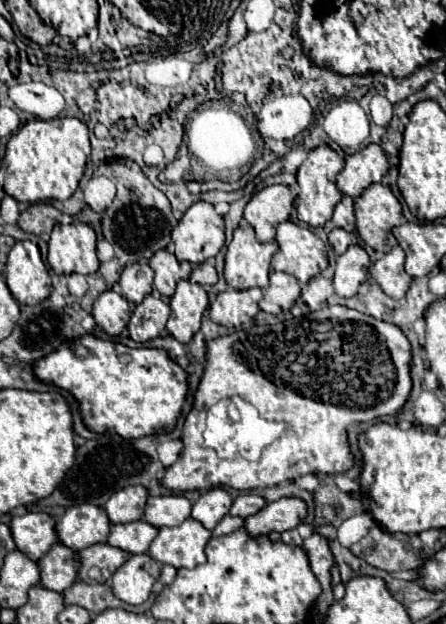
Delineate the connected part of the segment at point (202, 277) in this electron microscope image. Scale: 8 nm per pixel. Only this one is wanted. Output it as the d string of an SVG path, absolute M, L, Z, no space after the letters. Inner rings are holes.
M200 263L200 265L194 267L190 281L198 283L198 285L214 285L218 281L218 275L216 275L216 269L210 263Z

